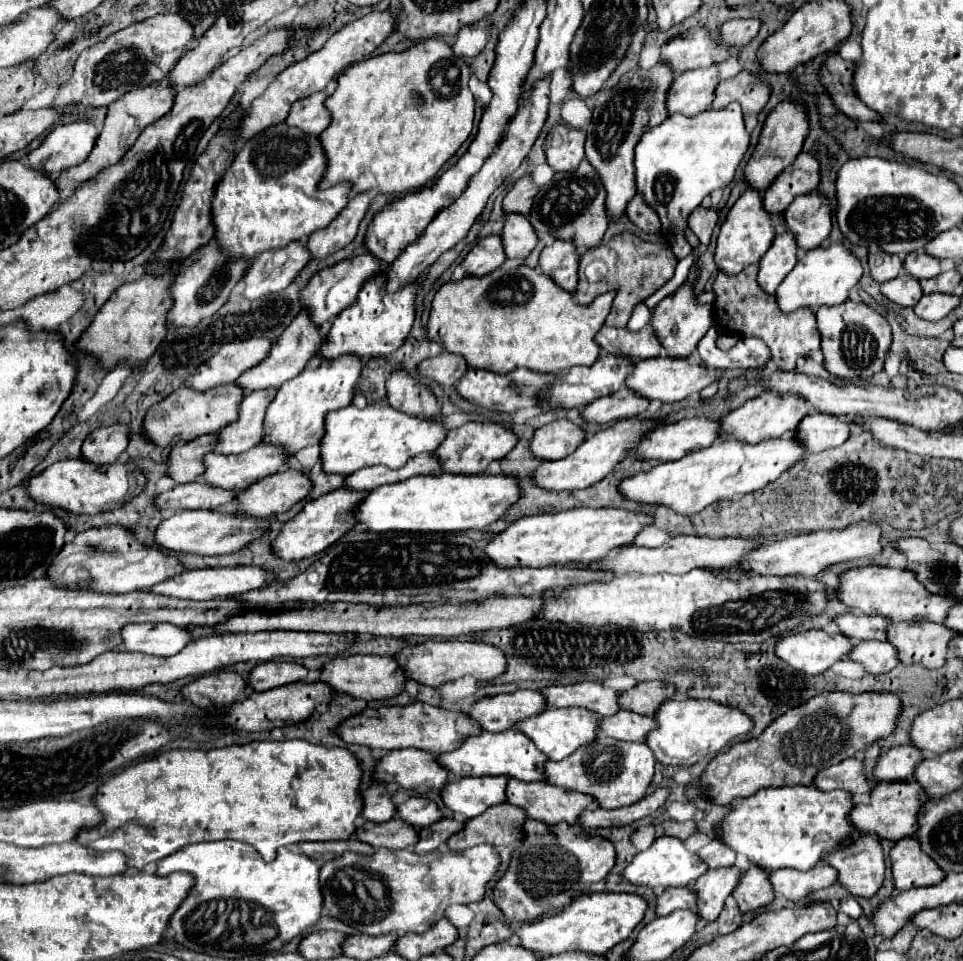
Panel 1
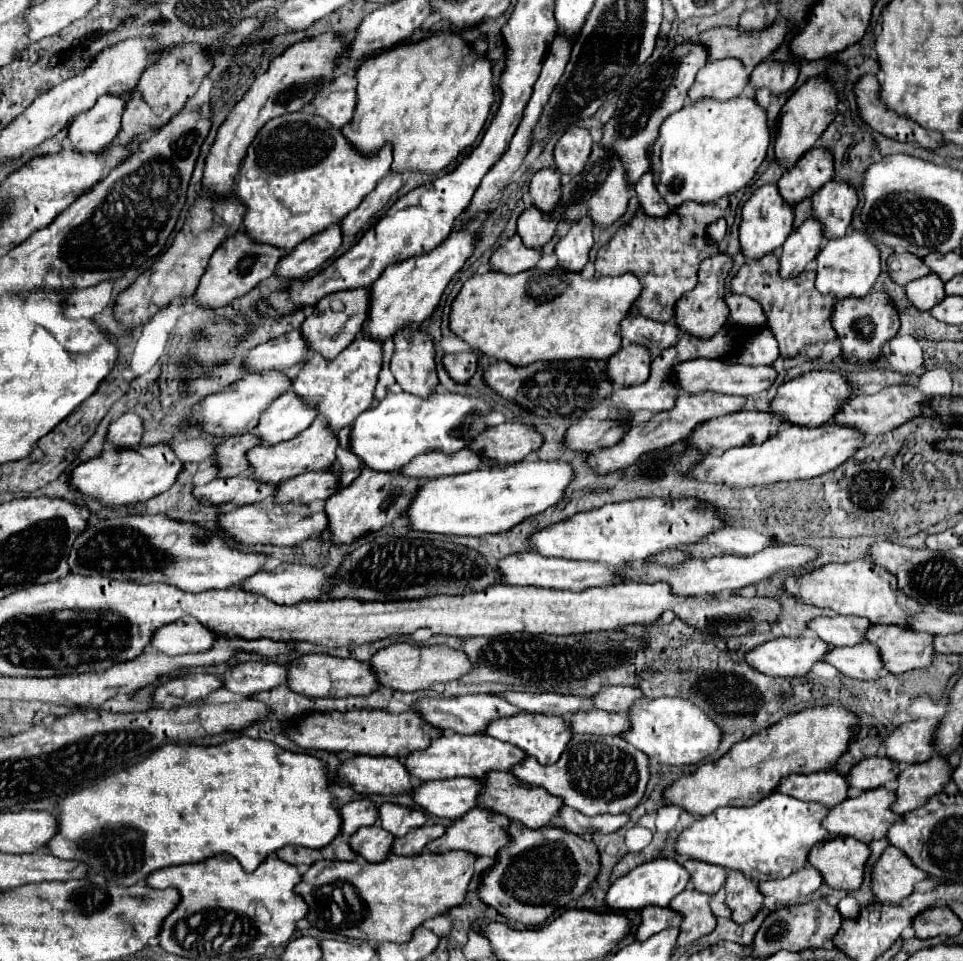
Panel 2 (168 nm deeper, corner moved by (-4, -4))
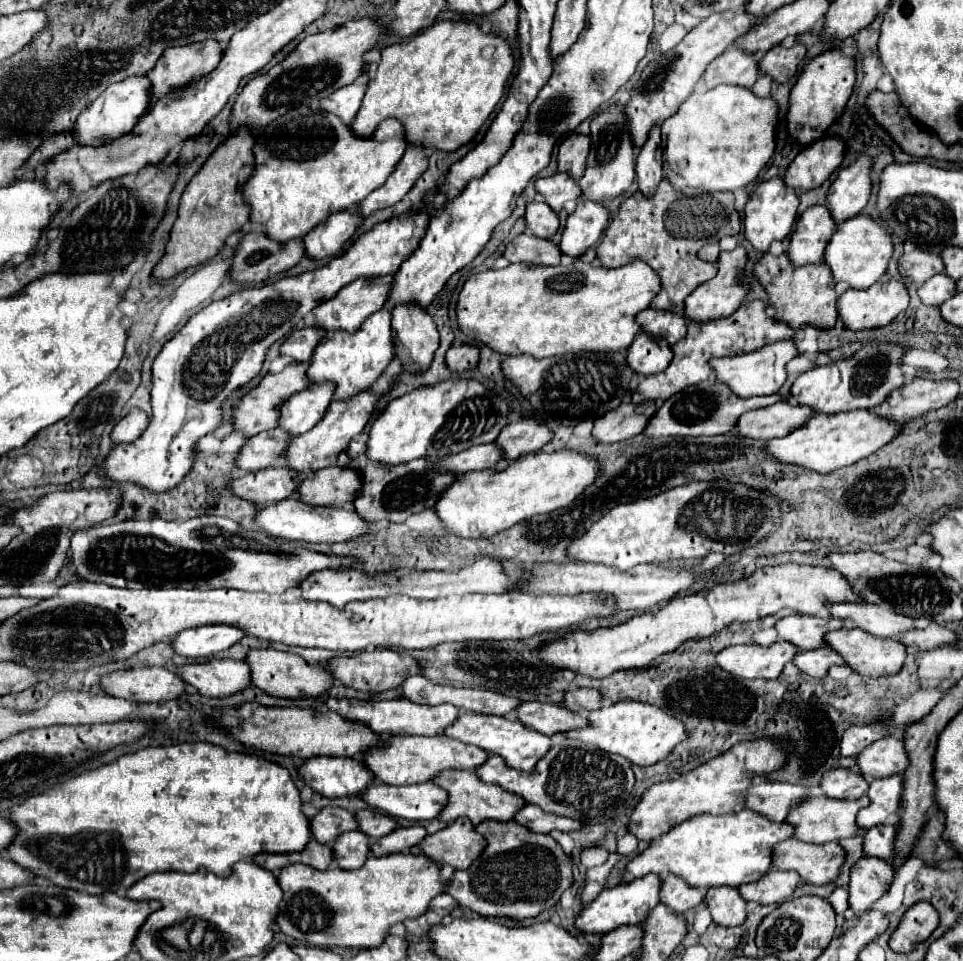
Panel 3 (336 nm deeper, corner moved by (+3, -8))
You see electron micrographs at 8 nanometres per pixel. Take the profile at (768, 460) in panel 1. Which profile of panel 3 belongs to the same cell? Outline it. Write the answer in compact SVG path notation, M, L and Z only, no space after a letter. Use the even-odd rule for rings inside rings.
M863 409L849 411L849 413L835 413L835 415L815 413L807 421L807 425L795 429L787 437L767 441L763 447L763 453L771 457L773 461L779 461L785 465L797 465L817 473L831 473L835 469L853 465L859 459L869 457L879 447L887 445L897 433L899 433L899 425Z

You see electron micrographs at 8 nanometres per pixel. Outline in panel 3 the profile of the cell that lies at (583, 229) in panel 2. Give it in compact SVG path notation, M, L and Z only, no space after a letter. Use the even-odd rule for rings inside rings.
M593 201L577 203L577 209L567 217L567 225L559 243L563 255L581 257L589 247L599 243L601 231L607 223L609 211Z

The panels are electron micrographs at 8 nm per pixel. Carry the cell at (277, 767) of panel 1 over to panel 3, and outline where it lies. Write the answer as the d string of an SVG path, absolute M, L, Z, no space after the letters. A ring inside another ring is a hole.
M181 743L181 745L169 745L169 747L145 747L139 749L133 755L123 755L113 763L107 763L99 769L85 771L77 775L71 781L65 781L61 785L51 787L49 791L41 795L33 795L27 801L23 801L19 807L11 809L11 819L19 827L19 837L15 837L13 845L9 847L9 857L39 873L41 877L51 879L53 883L61 887L71 887L77 891L85 893L117 893L123 897L125 891L135 885L139 879L145 875L157 873L157 871L179 871L179 873L195 873L199 869L213 871L219 877L229 877L231 875L231 865L235 865L241 859L253 859L259 853L293 853L293 851L303 851L307 843L311 841L311 831L309 831L309 817L303 813L303 801L301 793L295 787L289 771L273 761L267 761L261 755L255 753L239 753L239 751L227 751L219 745L213 743Z

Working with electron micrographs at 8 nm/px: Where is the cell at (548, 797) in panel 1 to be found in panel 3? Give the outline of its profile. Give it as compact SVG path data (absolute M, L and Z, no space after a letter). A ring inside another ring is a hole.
M443 771L433 781L449 793L449 803L439 817L445 823L455 821L457 817L467 817L473 825L479 825L487 819L513 821L515 813L519 809L523 809L523 805L525 805L525 801L519 801L519 797L515 797L515 793L507 793L505 789L499 789L497 785L487 785L485 781L479 781L477 773L471 773L471 771Z

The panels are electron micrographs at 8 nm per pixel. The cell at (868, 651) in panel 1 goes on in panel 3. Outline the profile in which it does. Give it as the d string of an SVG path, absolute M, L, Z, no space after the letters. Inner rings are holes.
M827 647L807 649L807 651L803 649L803 651L797 653L793 663L805 675L811 675L811 677L827 677L831 665L835 665L835 663L837 665L845 665L843 657L839 657L839 653L835 653L835 649L827 649Z

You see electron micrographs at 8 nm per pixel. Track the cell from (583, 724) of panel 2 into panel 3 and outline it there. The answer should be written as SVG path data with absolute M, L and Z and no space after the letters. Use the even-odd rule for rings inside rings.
M537 701L523 703L517 709L517 719L547 737L587 727L587 719L581 713L571 713L559 705L543 705Z

